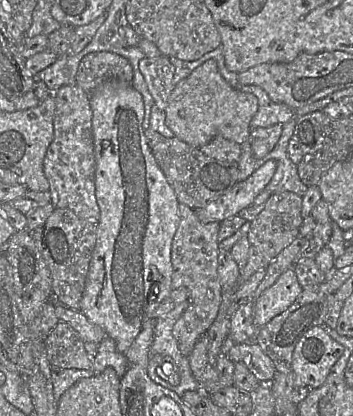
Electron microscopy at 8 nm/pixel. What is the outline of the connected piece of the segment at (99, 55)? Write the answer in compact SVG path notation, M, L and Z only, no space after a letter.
M92 52L80 62L75 84L91 95L107 81L132 84L133 68L124 57L112 52Z

